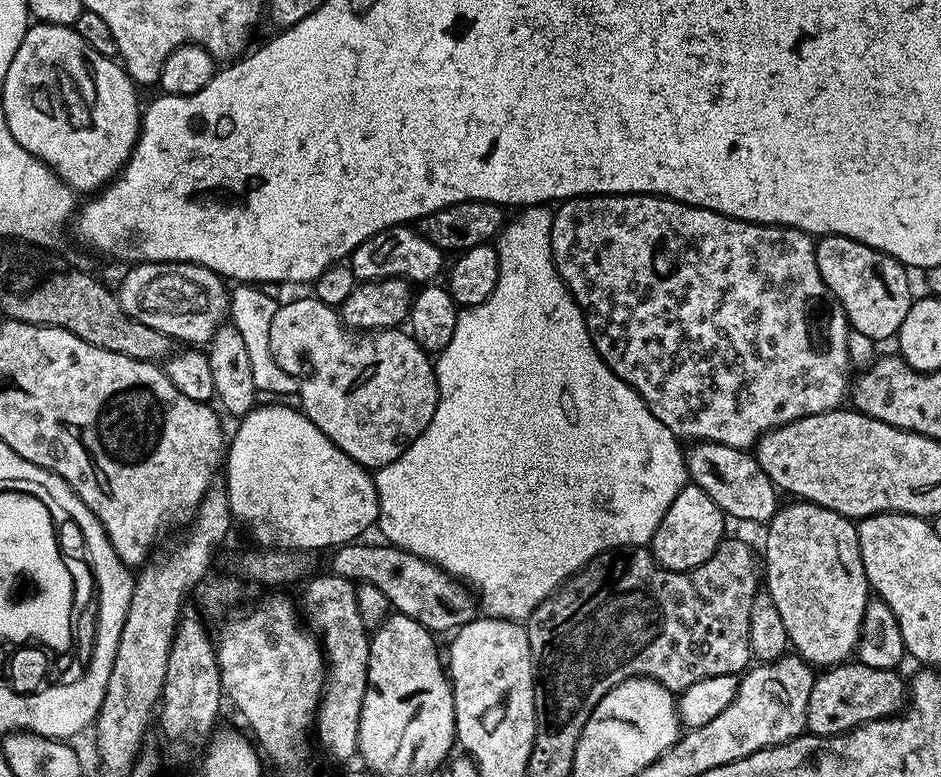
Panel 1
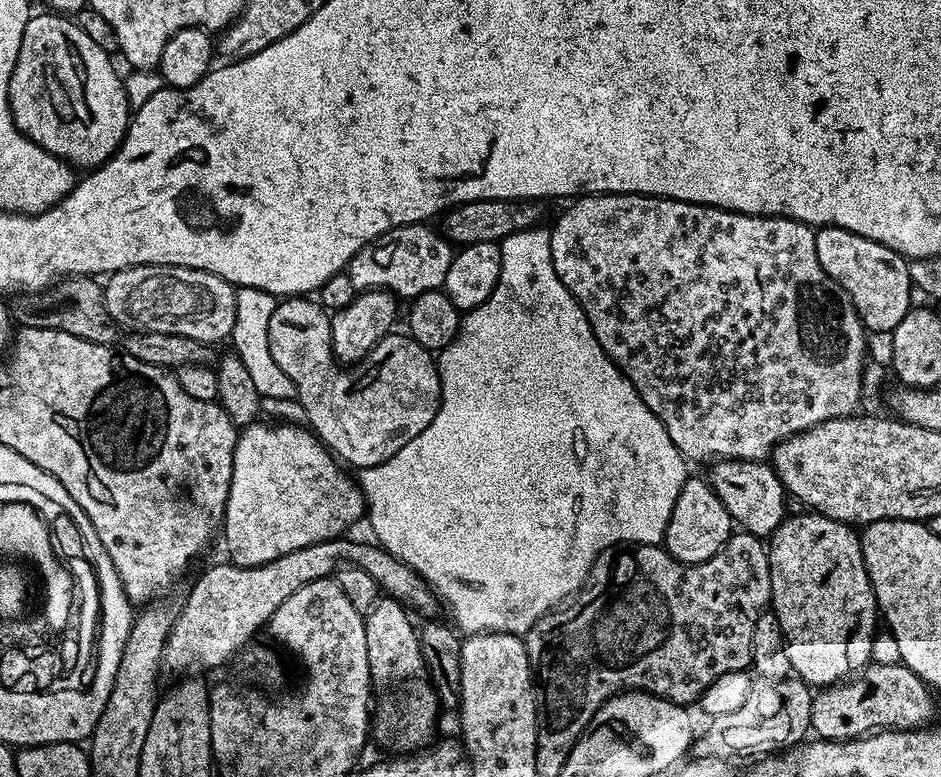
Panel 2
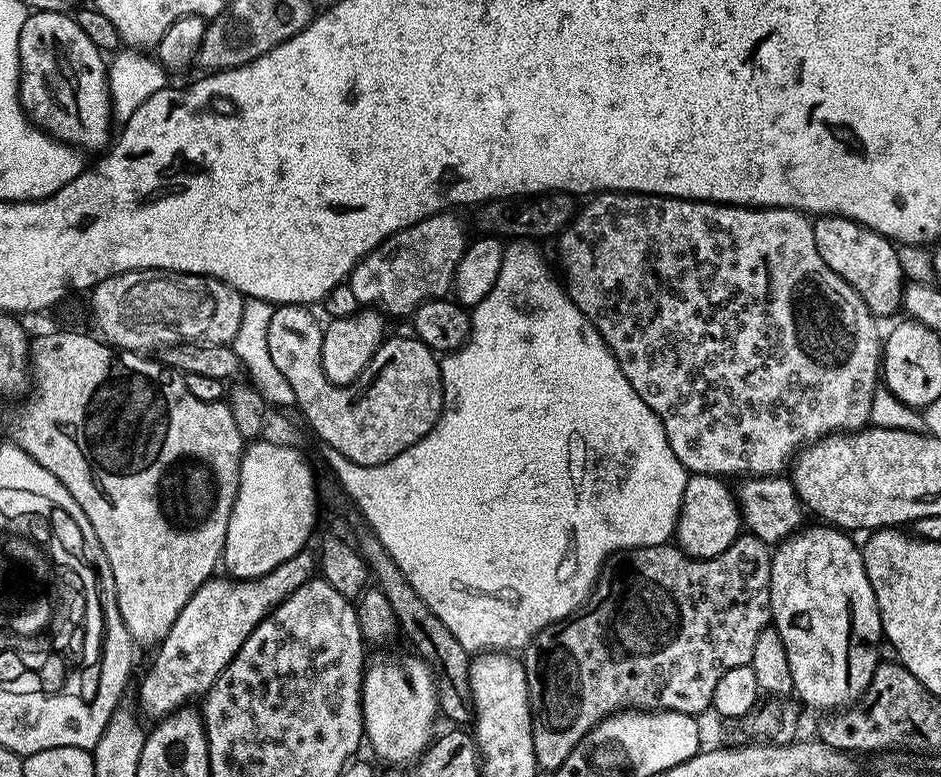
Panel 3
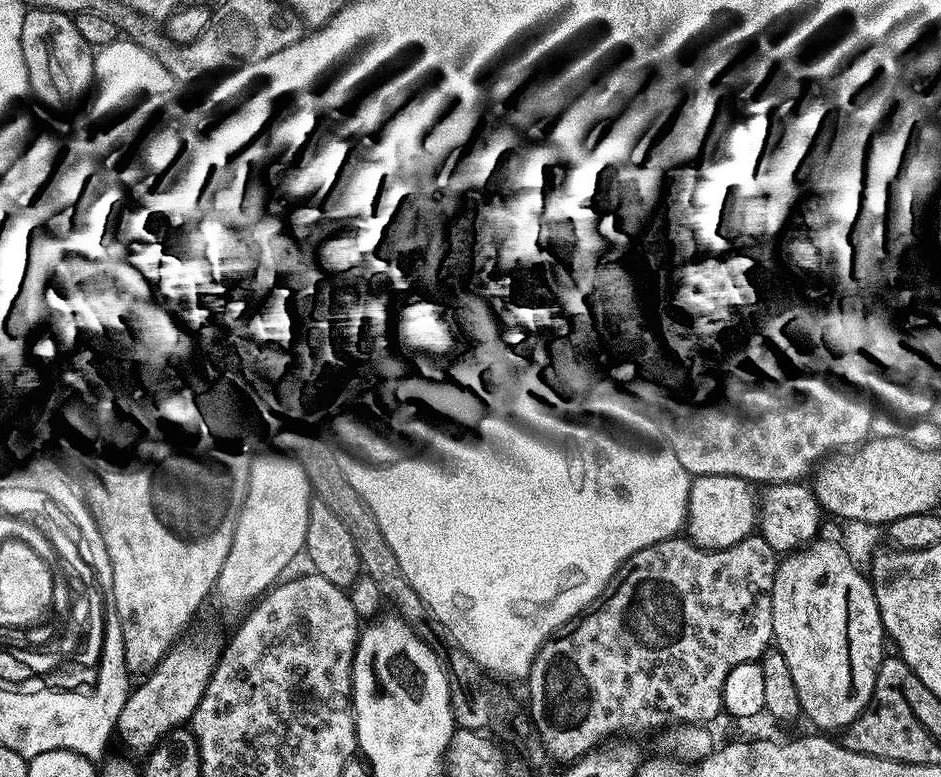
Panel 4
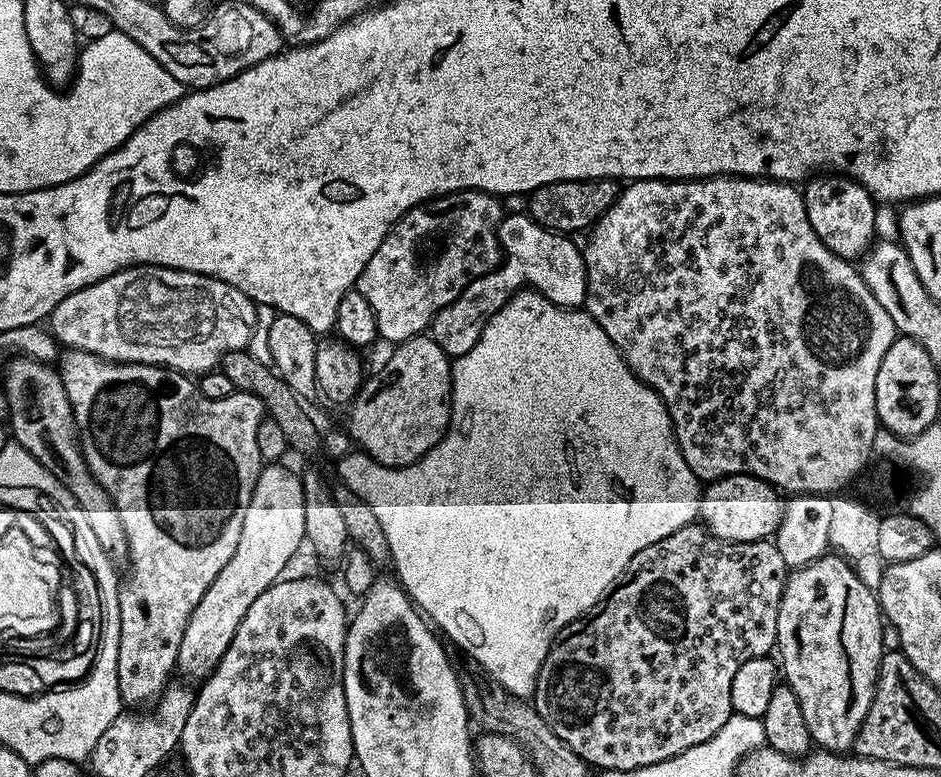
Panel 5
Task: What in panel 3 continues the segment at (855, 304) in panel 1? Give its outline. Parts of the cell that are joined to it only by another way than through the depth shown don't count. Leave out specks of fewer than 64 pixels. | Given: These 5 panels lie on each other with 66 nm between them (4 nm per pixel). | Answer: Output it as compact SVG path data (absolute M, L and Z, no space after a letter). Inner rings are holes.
M821 216L812 229L822 262L859 294L873 316L883 318L901 311L906 279L898 264L897 245L893 241L845 216Z

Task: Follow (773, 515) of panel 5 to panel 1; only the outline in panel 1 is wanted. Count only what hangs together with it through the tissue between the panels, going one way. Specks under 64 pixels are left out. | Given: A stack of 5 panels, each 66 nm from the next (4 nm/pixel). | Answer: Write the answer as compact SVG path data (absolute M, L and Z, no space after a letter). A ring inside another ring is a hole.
M689 482L680 490L678 498L674 498L670 510L666 510L658 530L652 536L652 557L666 570L694 570L702 566L702 562L709 560L718 550L720 543L726 539L724 523L724 511L716 505L714 498L710 498L710 494L706 494L706 490L702 490L697 484Z

